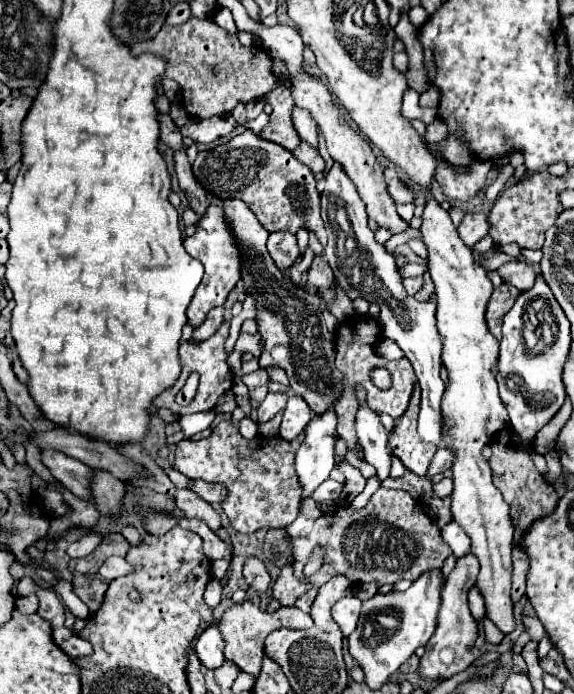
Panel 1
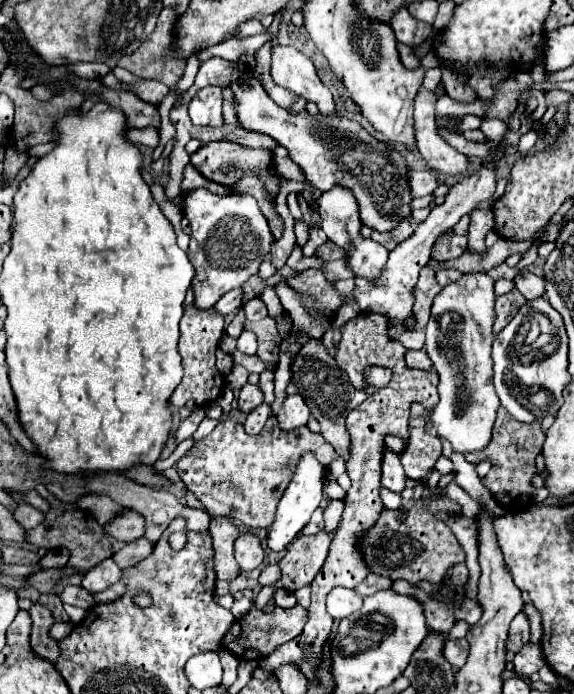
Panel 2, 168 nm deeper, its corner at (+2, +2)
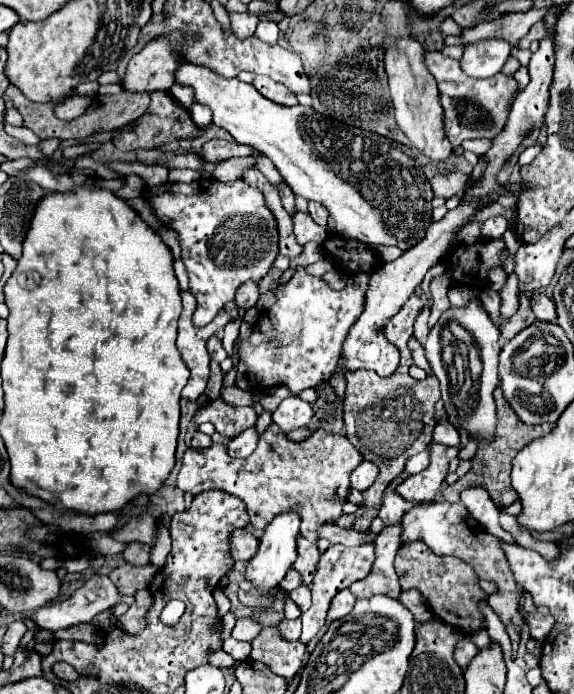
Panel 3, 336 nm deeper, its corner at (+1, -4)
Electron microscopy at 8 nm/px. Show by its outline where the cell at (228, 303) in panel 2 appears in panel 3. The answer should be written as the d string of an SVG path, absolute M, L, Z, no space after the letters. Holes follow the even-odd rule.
M244 283L244 285L236 291L234 301L236 301L236 307L238 307L238 309L250 309L250 307L256 305L258 297L260 297L260 295L258 295L258 285L256 285L256 283Z

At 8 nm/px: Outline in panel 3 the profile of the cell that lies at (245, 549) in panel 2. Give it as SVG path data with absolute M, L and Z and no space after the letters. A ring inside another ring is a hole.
M238 529L232 533L230 553L234 561L248 563L254 557L254 551L258 551L258 539L248 529Z

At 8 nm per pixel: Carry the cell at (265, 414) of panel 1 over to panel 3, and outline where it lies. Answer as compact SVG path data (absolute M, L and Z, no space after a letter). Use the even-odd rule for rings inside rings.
M250 427L250 429L242 431L240 435L236 435L236 437L228 443L228 453L230 453L232 457L248 457L248 455L256 449L258 439L260 439L260 435L258 435L256 427Z

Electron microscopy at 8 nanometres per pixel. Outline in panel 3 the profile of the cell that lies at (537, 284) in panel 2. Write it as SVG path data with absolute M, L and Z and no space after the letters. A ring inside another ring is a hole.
M534 293L530 297L530 303L532 303L532 311L534 311L536 319L540 319L540 321L556 321L556 307L554 307L554 301L548 295Z

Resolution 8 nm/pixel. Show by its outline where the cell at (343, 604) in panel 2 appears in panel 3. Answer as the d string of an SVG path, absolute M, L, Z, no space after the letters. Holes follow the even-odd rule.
M350 589L340 591L340 593L332 599L332 603L330 603L328 619L334 621L334 619L340 619L340 617L348 615L348 613L354 609L354 603L356 603L356 599L354 599L354 595L350 593Z

